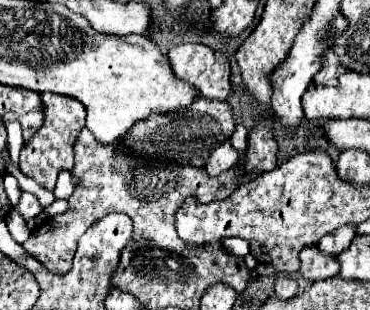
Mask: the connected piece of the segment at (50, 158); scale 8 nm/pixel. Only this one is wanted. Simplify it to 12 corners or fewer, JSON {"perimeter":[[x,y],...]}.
{"perimeter":[[43,93],[45,123],[23,145],[19,167],[53,189],[73,169],[87,111]]}

